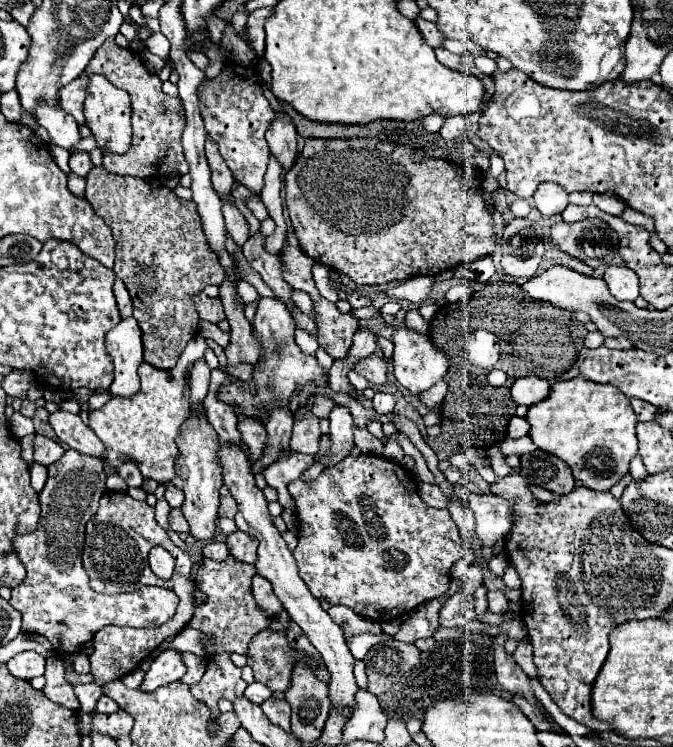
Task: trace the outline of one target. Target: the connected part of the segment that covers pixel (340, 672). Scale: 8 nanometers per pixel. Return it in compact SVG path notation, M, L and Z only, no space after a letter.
M219 444L217 450L217 464L223 470L223 484L229 488L229 492L233 494L233 498L239 504L239 512L235 516L235 524L239 530L251 534L253 538L259 540L259 558L255 562L257 574L267 578L273 584L273 590L277 594L277 598L281 600L283 608L289 612L291 620L297 622L303 632L307 634L307 638L311 640L311 644L321 652L327 670L331 674L331 682L329 682L329 698L333 706L351 706L355 708L355 676L353 676L353 654L347 648L343 630L331 620L331 616L321 608L319 600L309 592L309 588L303 584L303 578L299 576L299 566L295 564L295 558L291 554L291 550L287 548L285 540L281 538L281 532L275 528L273 518L269 514L267 508L267 500L263 496L263 490L257 488L255 484L255 474L251 472L251 462L245 456L243 448L237 444Z

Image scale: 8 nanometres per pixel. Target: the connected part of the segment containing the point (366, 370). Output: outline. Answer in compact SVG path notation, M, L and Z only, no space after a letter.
M369 356L365 360L361 360L355 370L365 376L369 382L373 382L375 386L383 386L385 380L387 380L387 362L381 360L379 356Z

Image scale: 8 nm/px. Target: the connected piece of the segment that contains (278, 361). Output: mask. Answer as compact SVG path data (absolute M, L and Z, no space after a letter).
M259 298L259 306L257 306L257 312L255 312L255 322L253 322L253 332L259 338L261 350L267 354L267 360L259 362L255 366L253 380L255 380L257 390L253 392L243 380L229 376L229 382L221 388L219 398L223 402L231 404L231 406L241 406L245 416L257 418L259 416L259 410L257 410L259 404L269 412L275 400L283 402L287 406L289 404L289 396L299 386L305 386L311 380L315 380L319 384L325 384L327 378L325 378L323 368L317 364L317 358L315 356L305 356L299 350L299 346L295 344L295 338L293 338L295 328L297 326L293 322L293 316L289 314L287 306L281 300L277 300L277 298Z

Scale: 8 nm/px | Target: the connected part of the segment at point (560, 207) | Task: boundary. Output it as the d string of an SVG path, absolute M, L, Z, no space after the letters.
M553 182L539 184L539 188L535 192L535 202L539 202L537 208L545 216L561 214L567 208L567 204L569 204L567 192L563 188L559 188L557 184L553 184Z

